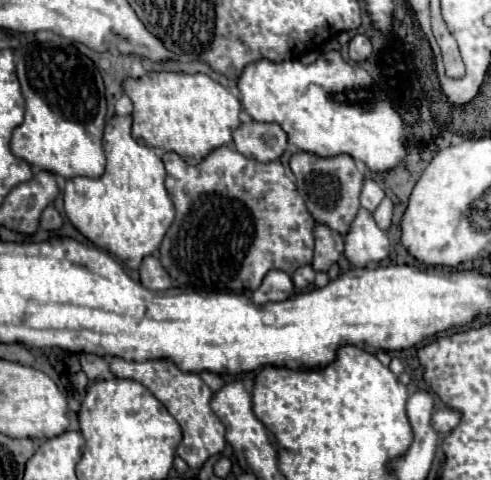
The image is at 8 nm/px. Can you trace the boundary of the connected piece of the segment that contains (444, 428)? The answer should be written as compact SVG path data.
M441 408L441 410L433 412L431 424L439 434L447 434L459 424L459 412L455 412L451 408Z

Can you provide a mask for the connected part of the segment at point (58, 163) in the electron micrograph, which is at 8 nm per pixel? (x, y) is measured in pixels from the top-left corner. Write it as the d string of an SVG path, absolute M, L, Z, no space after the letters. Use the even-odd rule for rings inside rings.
M29 44L17 54L15 64L25 98L25 122L13 132L11 152L55 176L99 178L105 170L101 140L107 112L99 70L71 44Z

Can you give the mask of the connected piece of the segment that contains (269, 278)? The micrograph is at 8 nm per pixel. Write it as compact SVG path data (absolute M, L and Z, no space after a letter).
M271 270L267 272L267 276L263 278L261 286L253 292L253 302L255 304L267 304L273 300L281 300L293 294L293 280L289 274L281 272L281 270Z

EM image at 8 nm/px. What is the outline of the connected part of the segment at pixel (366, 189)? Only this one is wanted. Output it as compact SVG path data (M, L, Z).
M365 180L363 190L361 190L361 206L367 208L369 212L373 212L379 206L379 202L383 200L383 196L385 196L385 192L375 180Z

